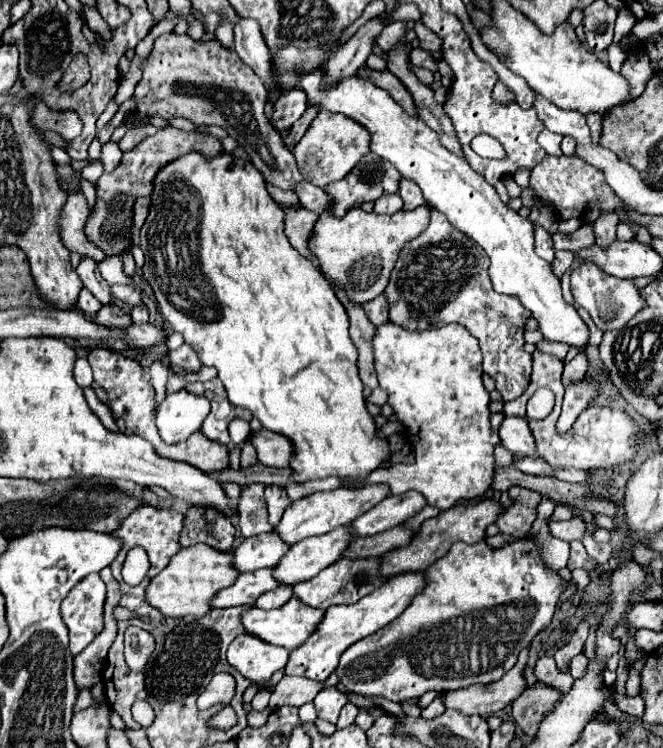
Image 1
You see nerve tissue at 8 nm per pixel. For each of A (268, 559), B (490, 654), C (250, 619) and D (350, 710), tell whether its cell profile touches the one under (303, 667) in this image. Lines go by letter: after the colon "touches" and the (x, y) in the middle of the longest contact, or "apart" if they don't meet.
A: apart
B: touches (383, 625)
C: touches (311, 633)
D: apart

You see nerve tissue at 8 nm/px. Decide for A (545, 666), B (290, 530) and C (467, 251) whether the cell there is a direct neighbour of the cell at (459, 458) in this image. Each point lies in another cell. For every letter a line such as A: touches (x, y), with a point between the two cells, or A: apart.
A: apart
B: touches (345, 487)
C: touches (443, 325)

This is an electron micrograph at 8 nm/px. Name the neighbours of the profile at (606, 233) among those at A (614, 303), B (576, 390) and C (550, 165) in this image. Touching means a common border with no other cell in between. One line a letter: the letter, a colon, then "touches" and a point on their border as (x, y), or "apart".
A: apart
B: apart
C: touches (609, 211)

